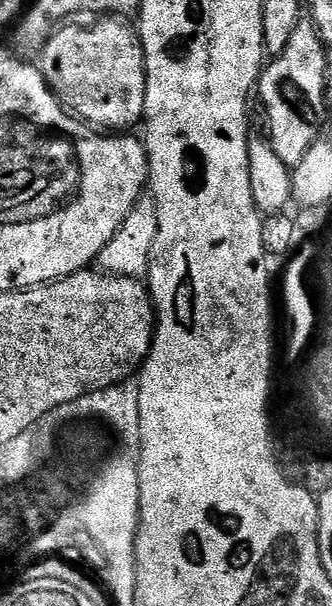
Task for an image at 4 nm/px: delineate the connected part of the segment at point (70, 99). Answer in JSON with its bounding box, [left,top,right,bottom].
[38,18,146,130]

